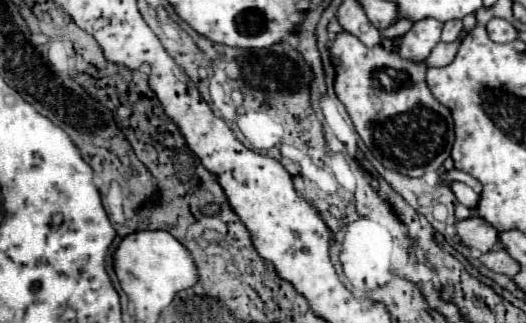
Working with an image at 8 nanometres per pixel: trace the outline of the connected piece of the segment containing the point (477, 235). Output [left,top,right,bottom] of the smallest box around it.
[455,216,497,252]

